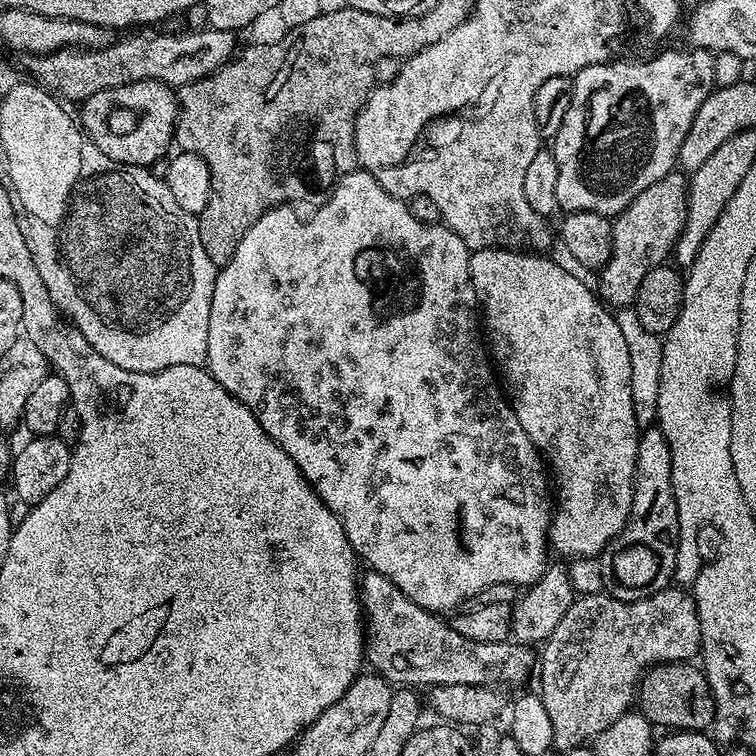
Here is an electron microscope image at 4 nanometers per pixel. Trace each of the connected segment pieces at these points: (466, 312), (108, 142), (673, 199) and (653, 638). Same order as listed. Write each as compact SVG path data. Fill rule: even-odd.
M353 170L341 176L336 181L330 195L313 211L317 212L309 220L300 221L300 216L296 213L297 209L292 206L272 208L269 212L264 212L258 218L258 222L254 222L254 226L250 226L250 230L246 230L242 242L238 242L238 250L233 254L231 260L216 273L214 298L210 306L210 334L208 335L208 363L206 367L210 375L227 392L234 394L234 398L238 398L238 402L242 402L242 406L246 406L256 415L262 430L266 430L266 434L270 434L270 438L274 438L274 442L278 442L278 446L282 446L282 450L286 450L286 454L290 454L290 458L294 458L298 470L302 470L302 474L308 479L312 489L319 494L322 502L326 502L326 506L342 522L342 526L346 530L346 538L350 542L350 546L356 551L357 557L363 563L365 560L371 571L390 578L390 582L394 582L394 586L398 586L398 590L402 590L402 594L406 594L406 598L410 598L410 602L422 606L428 612L448 614L459 609L464 600L486 590L486 586L498 586L498 582L527 586L533 584L543 574L546 567L544 551L547 553L550 548L548 529L552 527L552 513L554 511L554 504L550 499L550 480L546 475L545 461L530 442L526 430L522 430L522 422L518 422L511 403L506 399L505 393L498 383L497 373L490 363L490 356L486 351L485 341L482 339L482 320L478 315L476 291L470 278L470 266L468 265L470 249L466 246L466 242L462 242L462 238L458 238L458 234L454 234L452 229L443 223L420 221L405 201L399 200L397 196L392 196L377 182L371 171L360 171Z
M157 80L130 82L110 90L98 90L78 112L82 131L98 150L119 164L151 166L169 155L176 134L176 115L180 113L177 93L169 84Z
M683 171L667 172L658 178L658 182L654 182L654 186L646 186L638 198L616 213L612 220L612 253L598 272L598 292L609 305L631 305L645 274L673 255L678 238L686 226L688 181L689 177Z
M669 586L658 594L641 600L616 600L603 591L589 596L577 595L562 622L554 626L554 634L545 640L538 652L538 695L552 727L552 748L565 754L571 748L595 740L606 726L614 726L637 703L640 680L653 664L688 662L700 651L698 606L687 591Z

